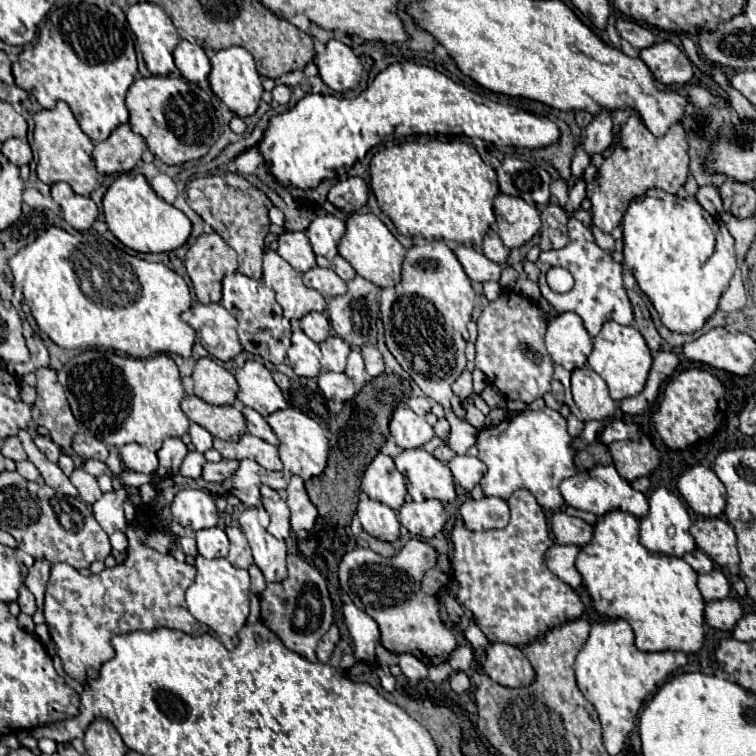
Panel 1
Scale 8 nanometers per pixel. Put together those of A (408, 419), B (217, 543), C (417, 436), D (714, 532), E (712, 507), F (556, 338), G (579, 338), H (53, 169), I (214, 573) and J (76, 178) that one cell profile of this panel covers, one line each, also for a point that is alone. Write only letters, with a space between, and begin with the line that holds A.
A C
B
D
E
F G
H J
I

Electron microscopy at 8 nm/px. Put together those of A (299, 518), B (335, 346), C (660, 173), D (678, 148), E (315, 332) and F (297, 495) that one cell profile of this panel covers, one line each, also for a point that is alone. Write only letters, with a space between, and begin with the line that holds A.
A F
B
C D
E

